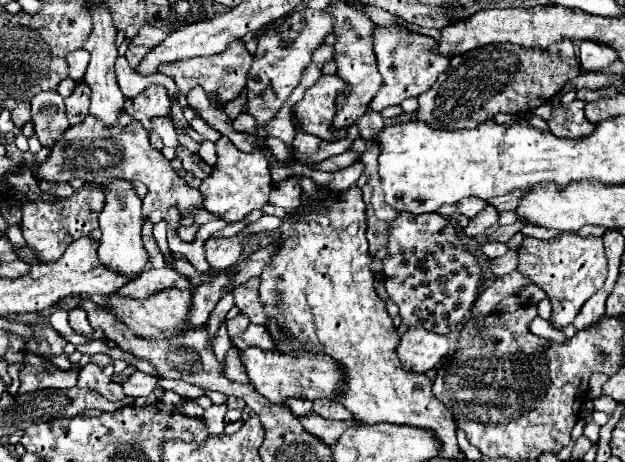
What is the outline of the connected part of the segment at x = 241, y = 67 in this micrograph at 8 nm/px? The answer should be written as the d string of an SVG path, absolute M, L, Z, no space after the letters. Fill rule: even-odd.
M236 41L224 53L218 53L218 55L212 55L212 57L194 57L194 59L184 59L184 61L162 65L160 73L172 77L182 95L186 95L194 85L200 85L200 87L204 87L204 91L216 93L220 103L226 103L230 99L236 99L236 95L246 85L252 61L254 61L254 57L248 53L246 45L242 41Z

